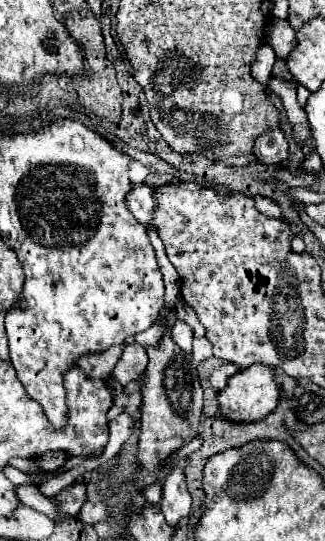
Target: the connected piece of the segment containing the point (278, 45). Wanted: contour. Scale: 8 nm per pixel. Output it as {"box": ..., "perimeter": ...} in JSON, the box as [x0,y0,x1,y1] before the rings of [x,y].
{"box":[267,19,297,63],"perimeter":[[[273,19],[267,29],[267,43],[273,47],[275,57],[285,63],[285,59],[297,47],[297,35],[287,19]]]}

